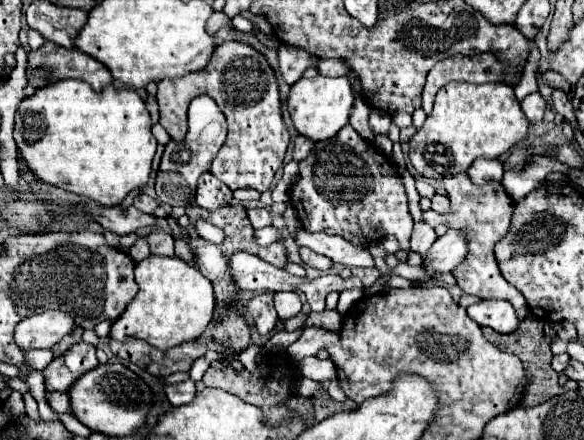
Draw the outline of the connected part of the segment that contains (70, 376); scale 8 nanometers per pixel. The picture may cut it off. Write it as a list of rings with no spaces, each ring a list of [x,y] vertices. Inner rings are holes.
[[[75,343],[61,357],[55,357],[43,371],[45,391],[53,393],[69,393],[69,387],[87,371],[99,367],[95,357],[95,347],[87,343]]]

